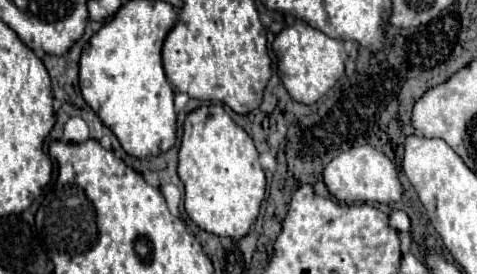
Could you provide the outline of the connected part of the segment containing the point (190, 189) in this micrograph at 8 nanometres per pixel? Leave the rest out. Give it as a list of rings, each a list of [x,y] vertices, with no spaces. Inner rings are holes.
[[[201,105],[185,117],[177,175],[185,185],[185,211],[201,229],[227,237],[243,237],[249,233],[265,197],[265,173],[259,165],[259,153],[253,139],[231,119],[223,105]]]

